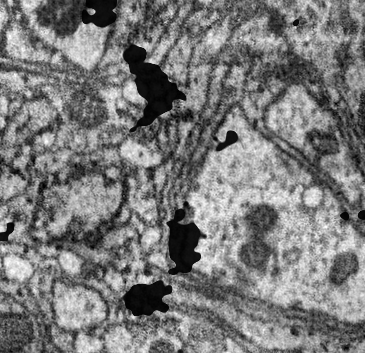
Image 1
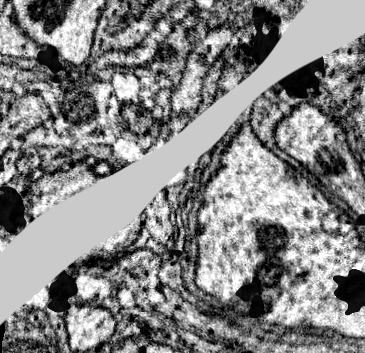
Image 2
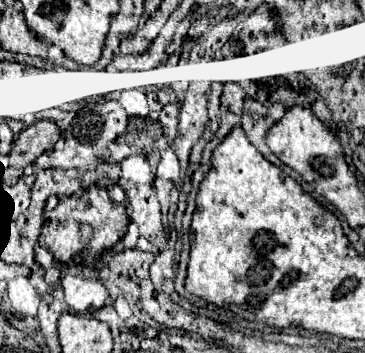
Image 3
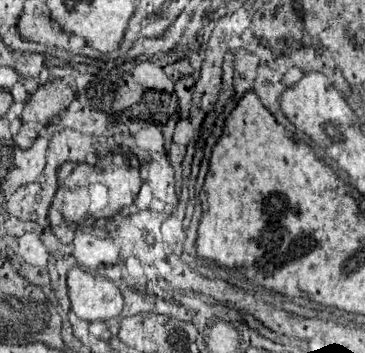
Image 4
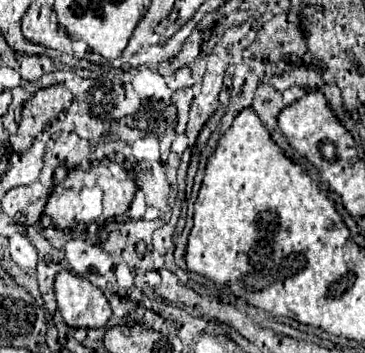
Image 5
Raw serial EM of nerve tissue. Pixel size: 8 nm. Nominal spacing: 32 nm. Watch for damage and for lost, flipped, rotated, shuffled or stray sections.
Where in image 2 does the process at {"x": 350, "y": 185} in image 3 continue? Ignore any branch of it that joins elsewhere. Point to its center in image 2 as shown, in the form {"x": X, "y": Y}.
{"x": 305, "y": 134}

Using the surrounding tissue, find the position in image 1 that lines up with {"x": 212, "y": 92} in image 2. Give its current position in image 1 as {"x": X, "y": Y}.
{"x": 215, "y": 91}

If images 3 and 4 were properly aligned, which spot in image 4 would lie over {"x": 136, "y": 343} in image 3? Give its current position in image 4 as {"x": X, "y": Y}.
{"x": 147, "y": 302}

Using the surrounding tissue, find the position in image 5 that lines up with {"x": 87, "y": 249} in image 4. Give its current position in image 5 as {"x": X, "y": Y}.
{"x": 78, "y": 254}

